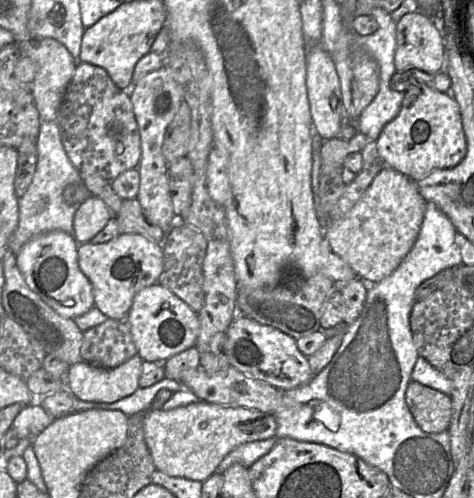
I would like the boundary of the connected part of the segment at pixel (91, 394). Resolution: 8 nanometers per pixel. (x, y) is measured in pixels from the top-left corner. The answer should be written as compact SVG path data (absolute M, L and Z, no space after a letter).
M135 355L116 368L105 369L82 360L69 367L67 388L83 401L118 401L139 387L143 361L139 355Z

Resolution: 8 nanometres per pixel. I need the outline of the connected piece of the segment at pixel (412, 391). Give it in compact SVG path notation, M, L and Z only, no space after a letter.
M411 380L405 400L421 430L426 433L448 430L452 416L452 401L448 395Z

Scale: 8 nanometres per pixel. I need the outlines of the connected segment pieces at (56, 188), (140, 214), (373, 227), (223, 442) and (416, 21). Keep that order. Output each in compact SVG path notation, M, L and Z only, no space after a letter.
M58 121L41 122L37 137L37 165L26 193L18 199L18 225L9 240L9 249L15 255L32 238L53 231L74 234L73 219L80 205L64 201L64 189L72 183L82 183L79 171L71 163L61 140Z
M136 198L123 199L121 209L113 216L117 219L121 233L141 234L153 242L163 244L166 232L149 221Z
M384 166L352 209L328 228L323 228L324 236L331 250L344 259L359 278L366 282L379 282L389 276L411 250L422 225L426 203L416 181Z
M199 401L172 410L148 410L143 420L144 439L156 470L169 476L203 482L216 472L221 460L237 446L275 437L273 414Z
M420 11L405 14L396 23L396 71L419 69L436 73L444 69L443 29Z

